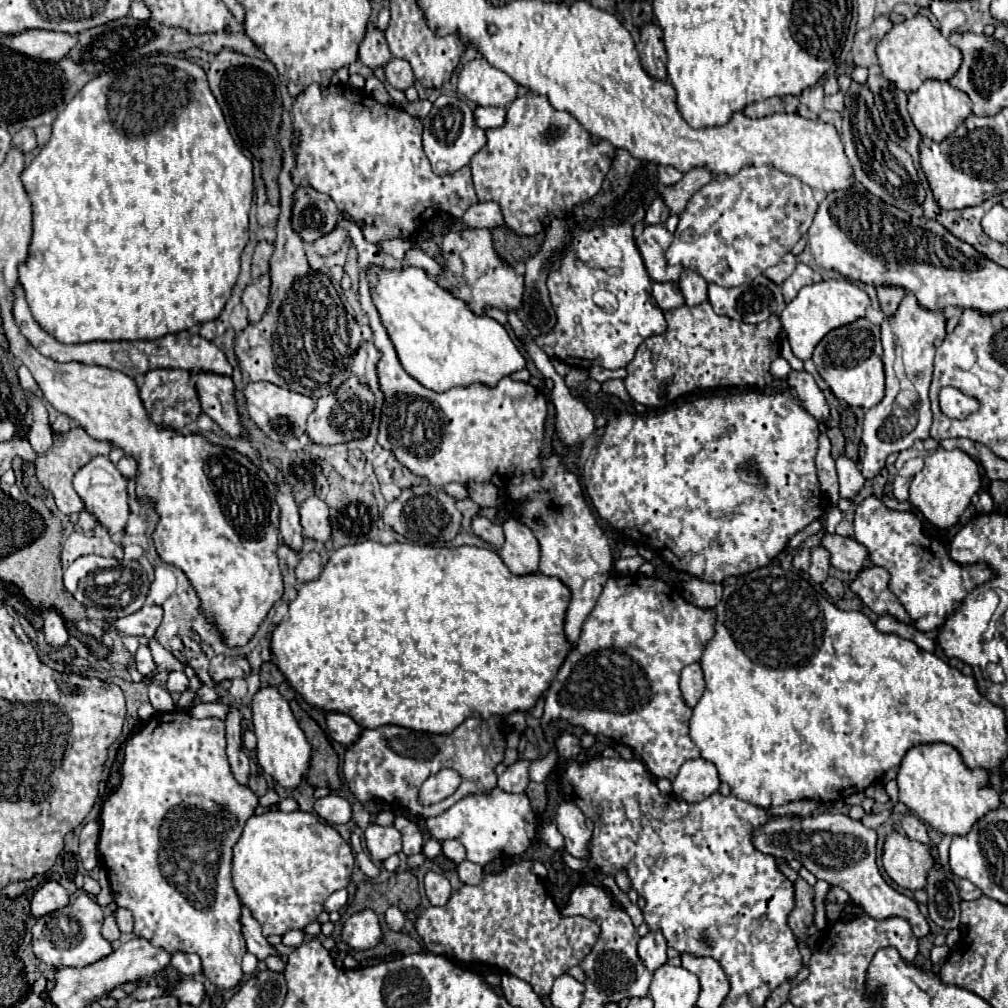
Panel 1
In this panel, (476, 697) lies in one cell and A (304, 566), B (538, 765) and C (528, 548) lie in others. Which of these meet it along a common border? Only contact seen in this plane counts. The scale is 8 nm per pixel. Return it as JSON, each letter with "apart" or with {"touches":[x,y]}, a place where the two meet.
{"A":{"touches":[313,579]},"B":"apart","C":{"touches":[512,571]}}

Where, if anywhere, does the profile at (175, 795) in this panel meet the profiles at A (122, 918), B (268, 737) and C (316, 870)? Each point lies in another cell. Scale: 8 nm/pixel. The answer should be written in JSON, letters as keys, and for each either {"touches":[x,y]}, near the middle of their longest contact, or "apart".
{"A":{"touches":[132,916]},"B":"apart","C":{"touches":[232,858]}}

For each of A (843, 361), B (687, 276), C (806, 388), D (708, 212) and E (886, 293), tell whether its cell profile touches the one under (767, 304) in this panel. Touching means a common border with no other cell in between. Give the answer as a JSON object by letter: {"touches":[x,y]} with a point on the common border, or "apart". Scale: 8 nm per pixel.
{"A":"apart","B":{"touches":[707,291]},"C":"apart","D":{"touches":[735,285]},"E":"apart"}

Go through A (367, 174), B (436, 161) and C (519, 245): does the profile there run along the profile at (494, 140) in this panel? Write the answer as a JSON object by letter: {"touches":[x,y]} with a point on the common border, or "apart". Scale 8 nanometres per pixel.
{"A":{"touches":[473,183]},"B":{"touches":[479,149]},"C":{"touches":[514,231]}}

